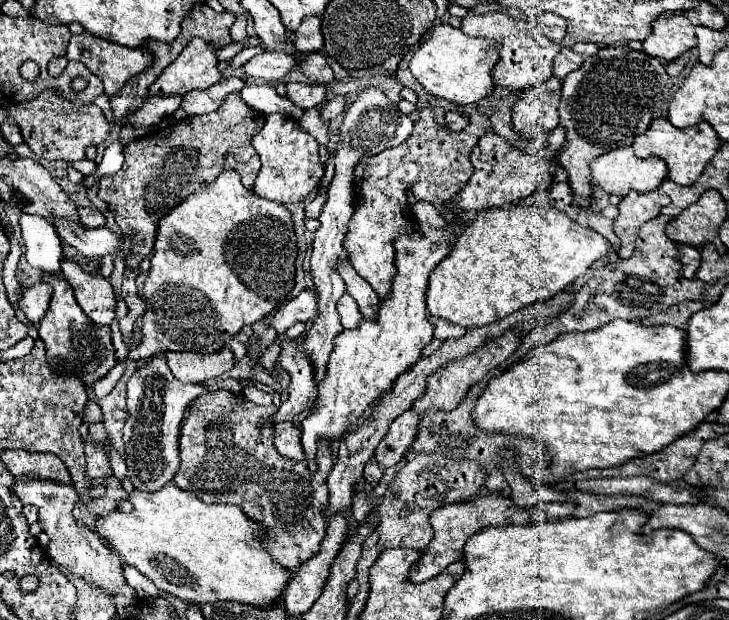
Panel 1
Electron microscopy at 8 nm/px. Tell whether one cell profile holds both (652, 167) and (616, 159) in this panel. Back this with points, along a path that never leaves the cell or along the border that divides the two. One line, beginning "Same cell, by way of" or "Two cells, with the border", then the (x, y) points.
Same cell, by way of (634, 166)

